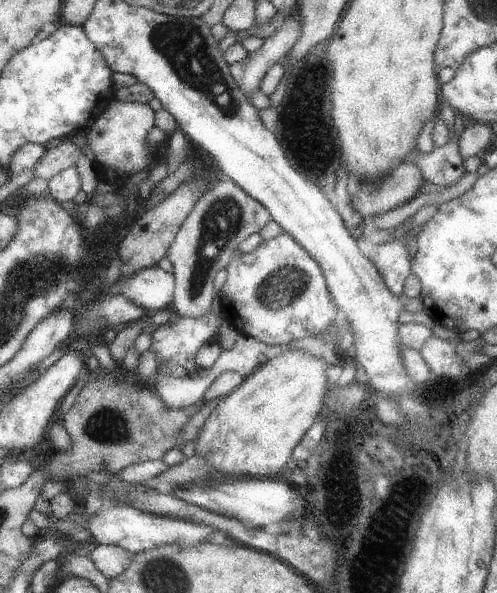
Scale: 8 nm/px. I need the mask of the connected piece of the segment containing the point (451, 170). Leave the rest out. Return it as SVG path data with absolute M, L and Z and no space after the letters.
M452 137L447 144L435 147L427 154L409 150L403 156L403 163L407 162L421 170L421 176L426 182L437 184L441 189L455 184L467 173L458 153L458 141Z

